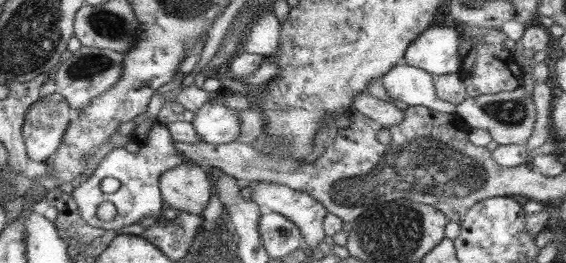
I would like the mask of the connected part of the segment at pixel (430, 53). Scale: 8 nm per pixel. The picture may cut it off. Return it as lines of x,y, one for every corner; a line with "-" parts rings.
432,26
408,45
403,62
434,76
456,73
463,60
458,52
461,35
458,26

